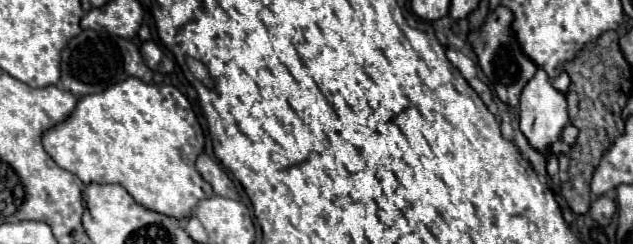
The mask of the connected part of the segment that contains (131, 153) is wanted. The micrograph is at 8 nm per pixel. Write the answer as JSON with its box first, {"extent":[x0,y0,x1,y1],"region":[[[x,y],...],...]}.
{"extent":[42,77,214,217],"region":[[[128,77],[102,93],[84,95],[64,121],[42,133],[42,145],[62,169],[76,175],[82,183],[120,183],[136,203],[170,217],[188,217],[200,199],[214,195],[212,187],[196,169],[196,159],[204,153],[202,127],[190,101],[172,85],[154,85]]]}

